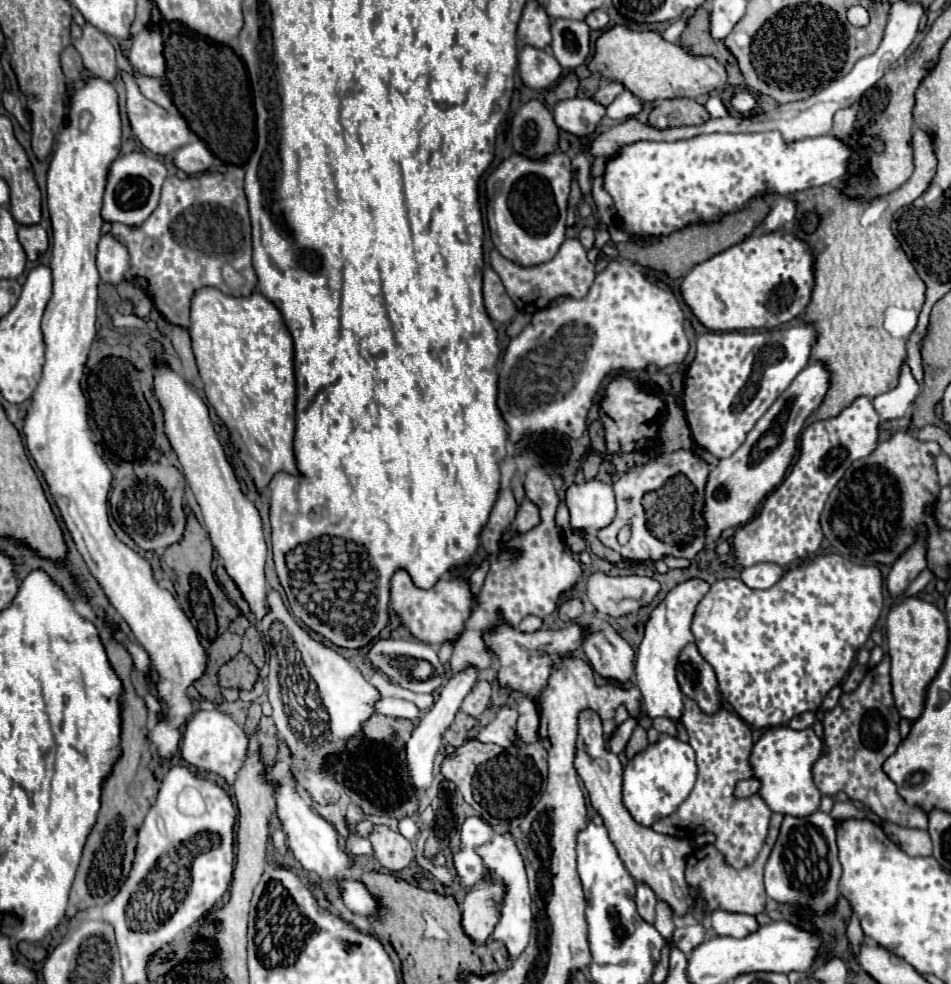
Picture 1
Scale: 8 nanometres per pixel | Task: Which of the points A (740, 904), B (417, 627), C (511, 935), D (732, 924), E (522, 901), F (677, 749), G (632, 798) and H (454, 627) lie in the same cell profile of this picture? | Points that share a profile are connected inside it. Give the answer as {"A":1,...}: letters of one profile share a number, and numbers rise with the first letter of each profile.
{"A":1,"B":2,"C":3,"D":4,"E":3,"F":5,"G":5,"H":2}

